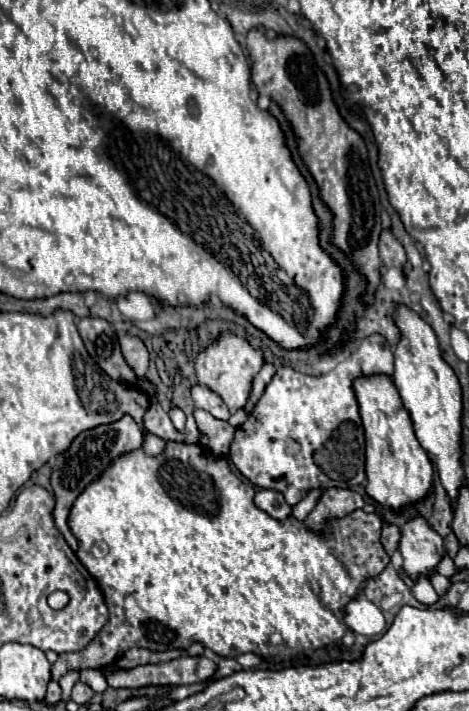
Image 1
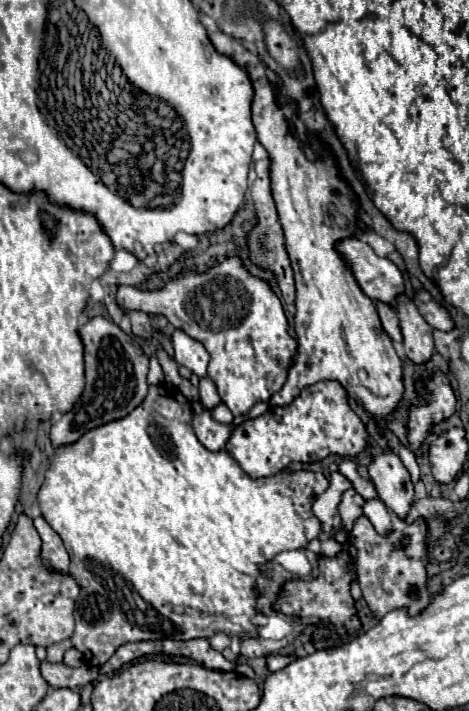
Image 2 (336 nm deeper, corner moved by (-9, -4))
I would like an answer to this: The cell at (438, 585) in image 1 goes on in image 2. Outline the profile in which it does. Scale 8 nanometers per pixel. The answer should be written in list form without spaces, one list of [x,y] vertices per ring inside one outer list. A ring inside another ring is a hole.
[[[362,516],[356,520],[352,528],[352,538],[354,538],[352,544],[358,550],[358,556],[356,556],[358,582],[376,618],[382,618],[384,614],[388,614],[388,610],[394,610],[394,608],[408,608],[410,614],[418,614],[428,606],[430,594],[426,590],[428,578],[424,570],[426,540],[424,540],[420,522],[410,524],[404,532],[380,536],[370,524],[370,520]]]

